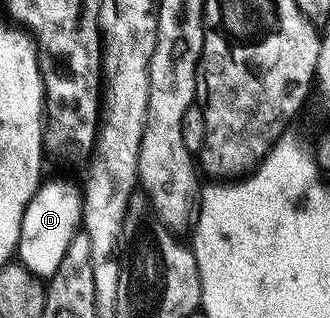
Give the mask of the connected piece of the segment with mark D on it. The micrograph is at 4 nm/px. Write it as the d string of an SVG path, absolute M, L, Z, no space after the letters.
M45 180L22 215L21 236L18 239L17 258L23 267L41 279L49 279L58 269L66 249L79 232L82 222L83 192L70 181Z

